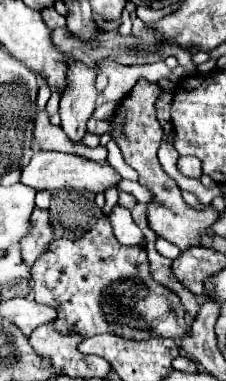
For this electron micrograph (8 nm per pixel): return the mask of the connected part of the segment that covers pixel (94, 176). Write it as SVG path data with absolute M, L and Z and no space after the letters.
M42 151L36 153L30 163L22 169L20 181L28 187L34 187L36 191L56 191L56 189L76 189L76 191L92 191L92 193L102 193L110 187L116 187L120 183L120 175L110 167L108 161L90 161L80 155L72 153L58 153L58 151Z

